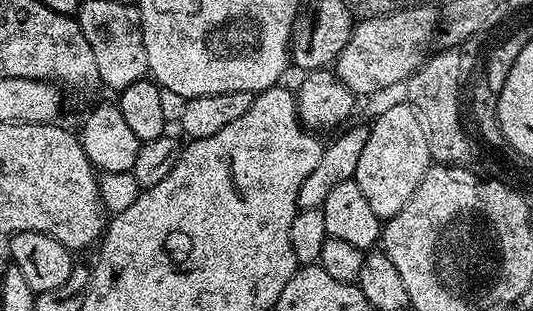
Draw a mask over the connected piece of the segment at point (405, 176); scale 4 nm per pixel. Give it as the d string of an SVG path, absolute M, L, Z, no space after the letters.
M400 102L378 113L376 121L370 124L354 179L370 210L374 210L379 220L386 222L398 214L406 202L410 202L410 194L418 190L418 182L422 182L432 163L430 146L426 146L426 134L422 134L422 126L418 126L414 110L407 102Z

